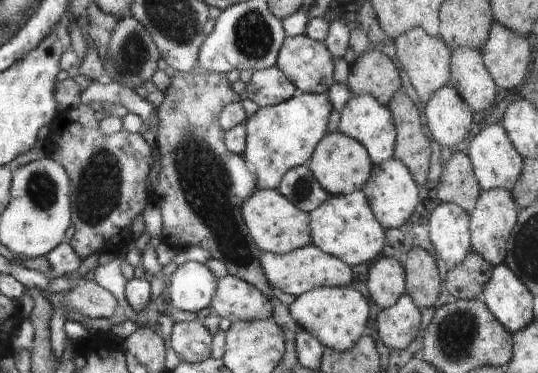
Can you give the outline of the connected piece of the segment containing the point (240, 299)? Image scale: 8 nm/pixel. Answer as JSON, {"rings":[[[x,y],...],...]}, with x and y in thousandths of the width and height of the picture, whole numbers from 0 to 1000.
{"rings":[[[431,737],[405,748],[392,828],[431,866],[494,858],[507,847],[502,799],[463,756]]]}

